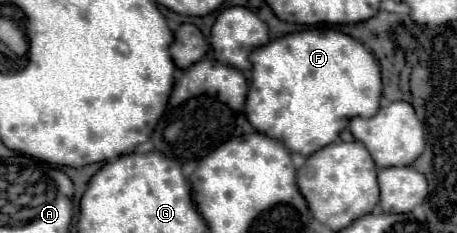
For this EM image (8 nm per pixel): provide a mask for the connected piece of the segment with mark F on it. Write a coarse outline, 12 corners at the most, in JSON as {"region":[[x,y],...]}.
{"region":[[327,27],[256,48],[245,115],[291,153],[373,117],[361,41]]}

